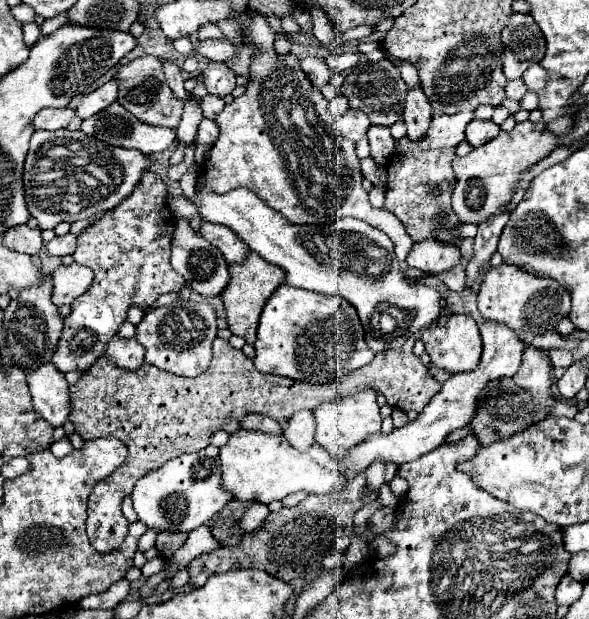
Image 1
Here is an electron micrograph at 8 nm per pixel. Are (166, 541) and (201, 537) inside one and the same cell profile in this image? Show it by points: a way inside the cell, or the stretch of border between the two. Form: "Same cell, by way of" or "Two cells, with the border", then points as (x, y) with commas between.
Two cells, with the border (170, 559), (174, 555), (174, 552), (176, 552), (176, 550), (180, 548), (180, 546), (182, 546), (182, 544), (186, 541), (188, 533)

